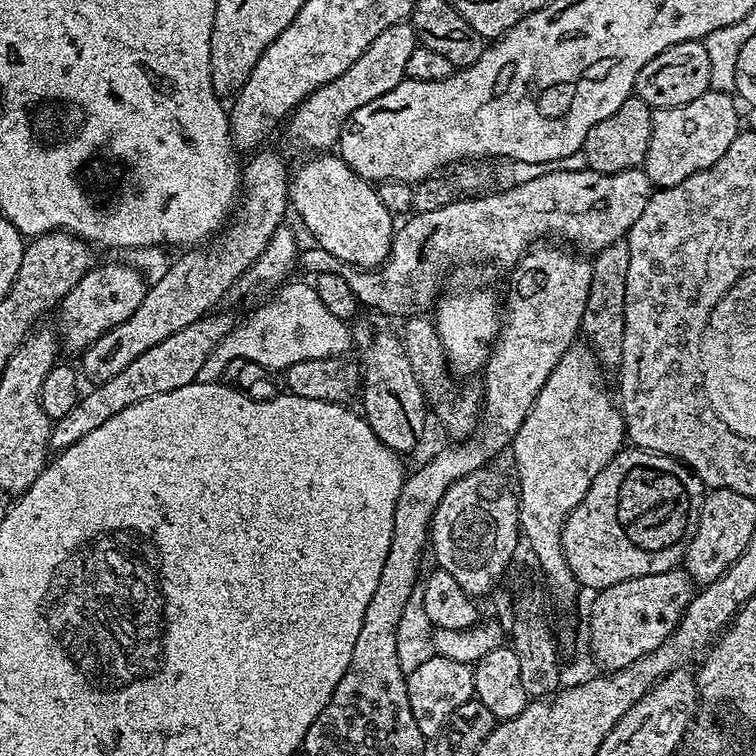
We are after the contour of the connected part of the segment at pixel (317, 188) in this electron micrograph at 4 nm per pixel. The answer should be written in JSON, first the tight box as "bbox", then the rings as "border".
{"bbox":[288,154,394,268],"border":[[[316,154],[300,169],[291,173],[288,182],[288,199],[293,213],[300,215],[304,228],[313,236],[315,247],[334,254],[342,262],[352,263],[363,268],[378,268],[390,254],[390,246],[394,235],[394,217],[382,206],[375,187],[363,180],[339,154]]]}

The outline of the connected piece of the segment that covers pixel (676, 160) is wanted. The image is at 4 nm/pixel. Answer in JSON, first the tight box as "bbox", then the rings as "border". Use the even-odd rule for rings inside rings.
{"bbox":[644,90,742,188],"border":[[[710,90],[702,94],[702,98],[694,98],[694,102],[686,102],[686,106],[658,108],[653,111],[650,150],[646,150],[644,164],[648,177],[656,188],[673,188],[686,182],[690,174],[698,174],[698,170],[706,170],[714,166],[714,162],[718,162],[718,158],[722,158],[722,154],[730,150],[730,142],[734,142],[734,138],[742,131],[735,103],[737,104],[737,101],[731,95]]]}

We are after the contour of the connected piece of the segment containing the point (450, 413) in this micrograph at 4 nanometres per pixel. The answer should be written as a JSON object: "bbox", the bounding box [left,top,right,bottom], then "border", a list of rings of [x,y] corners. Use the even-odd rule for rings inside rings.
{"bbox":[400,314,482,442],"border":[[[426,314],[409,316],[404,321],[404,330],[401,329],[400,337],[404,342],[410,366],[413,367],[414,376],[424,390],[427,403],[433,415],[436,416],[445,432],[453,441],[459,442],[469,438],[480,424],[482,404],[479,393],[470,390],[460,390],[452,386],[451,371],[441,340],[437,334],[435,321]]]}

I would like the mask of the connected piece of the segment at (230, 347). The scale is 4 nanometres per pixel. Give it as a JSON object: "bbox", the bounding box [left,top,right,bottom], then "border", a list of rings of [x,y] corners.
{"bbox":[196,279,353,384],"border":[[[293,279],[281,284],[271,293],[265,304],[252,312],[249,320],[235,325],[224,340],[214,346],[213,353],[206,358],[196,376],[201,384],[214,384],[223,377],[226,366],[234,358],[250,358],[269,370],[287,370],[294,362],[310,362],[310,358],[343,357],[353,351],[352,330],[349,321],[338,318],[318,298],[311,283]]]}

